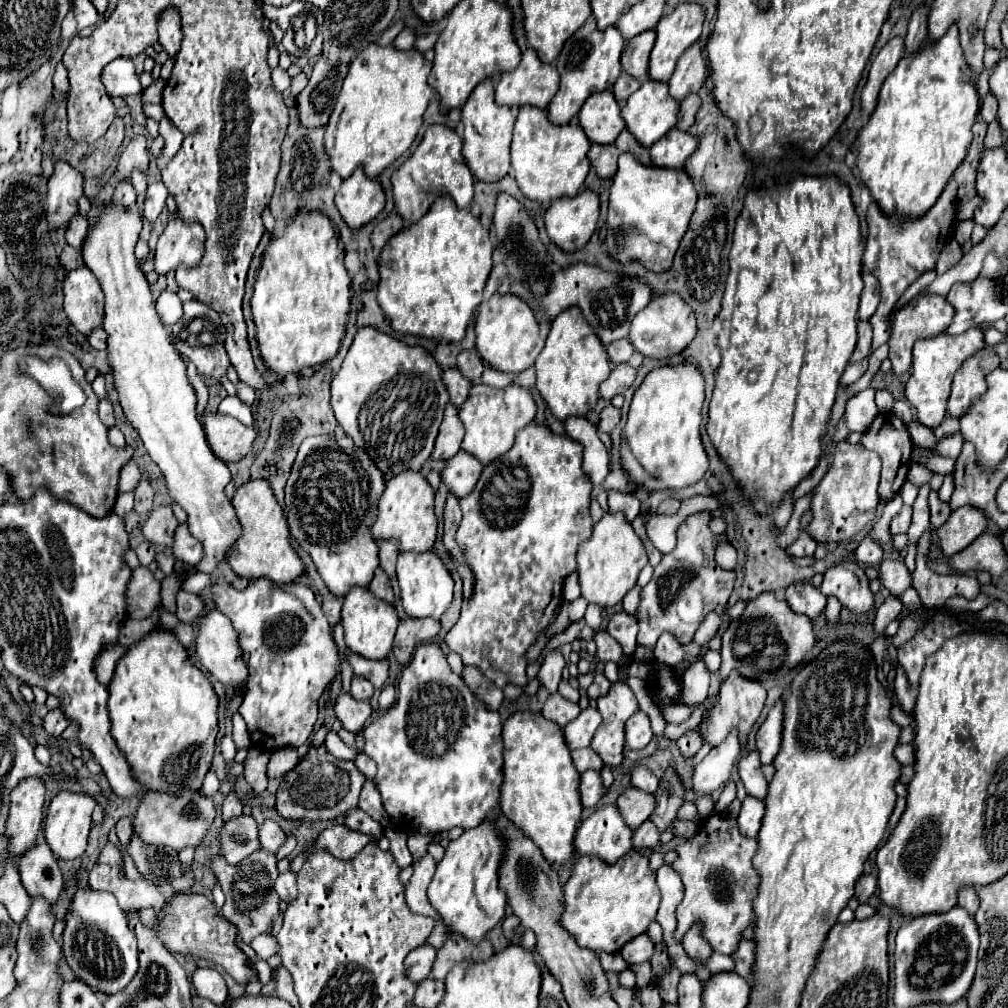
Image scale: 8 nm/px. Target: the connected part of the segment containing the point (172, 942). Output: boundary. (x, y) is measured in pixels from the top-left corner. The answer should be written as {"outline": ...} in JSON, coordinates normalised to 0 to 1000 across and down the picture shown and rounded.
{"outline":[[[174,887],[172,893],[158,905],[158,915],[154,917],[154,923],[160,931],[160,935],[170,944],[189,946],[193,950],[205,950],[213,954],[215,958],[223,960],[237,976],[247,976],[251,970],[255,970],[255,964],[251,956],[245,952],[245,948],[235,940],[235,921],[217,909],[213,903],[211,893],[197,889],[197,887]]]}

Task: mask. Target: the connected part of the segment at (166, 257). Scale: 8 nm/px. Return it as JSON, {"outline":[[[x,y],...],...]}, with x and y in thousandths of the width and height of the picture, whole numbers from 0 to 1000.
{"outline":[[[172,212],[172,218],[166,220],[164,230],[160,232],[152,262],[154,270],[158,274],[164,274],[168,268],[174,268],[178,262],[195,262],[201,254],[201,242],[203,242],[203,230],[197,222],[182,220],[176,212]]]}

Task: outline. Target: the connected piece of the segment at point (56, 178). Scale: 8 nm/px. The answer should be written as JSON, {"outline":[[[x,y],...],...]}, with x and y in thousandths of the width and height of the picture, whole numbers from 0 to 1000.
{"outline":[[[55,161],[55,171],[47,183],[47,218],[51,224],[66,224],[76,212],[76,198],[82,194],[82,175],[66,161]]]}

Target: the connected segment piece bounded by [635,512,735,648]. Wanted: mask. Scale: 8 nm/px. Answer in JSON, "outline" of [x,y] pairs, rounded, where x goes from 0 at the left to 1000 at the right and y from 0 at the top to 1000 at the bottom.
{"outline":[[[693,508],[682,512],[682,516],[674,520],[672,544],[656,554],[656,558],[650,562],[648,573],[638,583],[638,593],[630,607],[634,617],[632,635],[636,641],[648,643],[658,627],[666,627],[676,639],[684,639],[699,611],[711,601],[721,599],[727,585],[729,567],[717,565],[707,556],[709,542],[711,538],[719,536],[719,532],[709,534],[703,526],[703,516],[703,508]]]}

